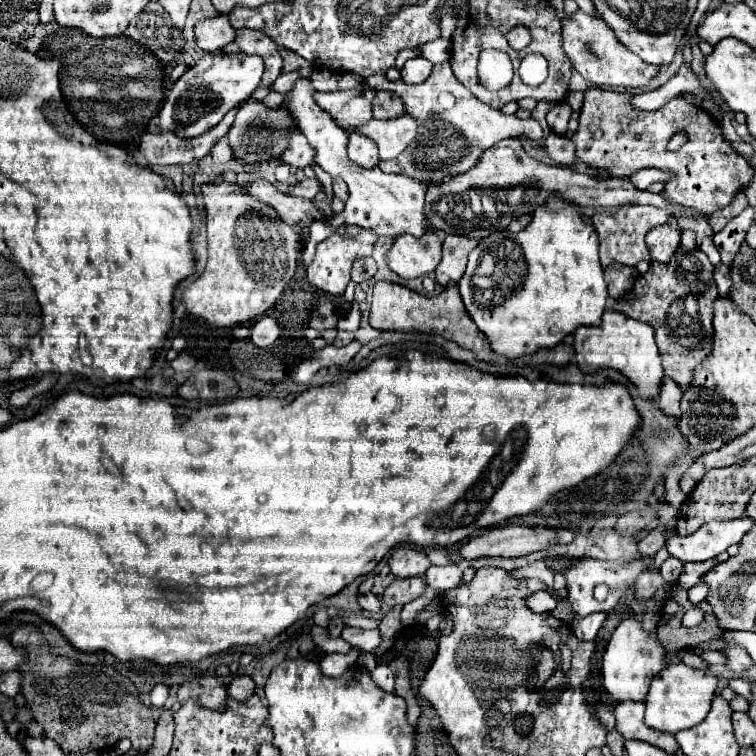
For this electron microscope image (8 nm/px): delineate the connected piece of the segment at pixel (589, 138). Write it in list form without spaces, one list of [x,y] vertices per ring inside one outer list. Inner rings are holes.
[[[590,88],[584,94],[584,106],[580,110],[580,126],[572,136],[576,144],[576,158],[584,160],[596,170],[614,176],[632,176],[640,168],[670,170],[676,176],[666,182],[664,192],[682,206],[694,208],[704,216],[730,204],[734,194],[744,188],[754,170],[738,156],[732,146],[722,138],[716,118],[684,98],[672,98],[656,112],[638,112],[628,104],[630,94],[618,94],[612,90]],[[678,134],[686,134],[686,144],[676,152],[668,152],[668,140]]]

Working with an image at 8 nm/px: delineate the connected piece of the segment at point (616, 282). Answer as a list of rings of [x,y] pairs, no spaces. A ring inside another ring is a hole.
[[[628,266],[606,268],[604,270],[604,278],[606,278],[606,284],[608,284],[608,296],[610,298],[624,296],[632,288],[634,276],[636,276],[636,270],[628,268]]]

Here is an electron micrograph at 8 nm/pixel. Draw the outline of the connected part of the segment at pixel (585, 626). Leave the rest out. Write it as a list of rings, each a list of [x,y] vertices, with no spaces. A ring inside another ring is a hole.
[[[596,612],[596,614],[590,614],[590,616],[586,616],[586,618],[582,618],[576,626],[574,626],[574,636],[578,638],[578,640],[594,640],[596,638],[596,634],[598,634],[598,630],[600,630],[600,626],[602,626],[602,622],[606,620],[606,614],[602,614],[602,612]]]

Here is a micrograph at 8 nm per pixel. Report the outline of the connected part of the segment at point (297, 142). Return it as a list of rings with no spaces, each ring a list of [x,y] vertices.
[[[292,134],[290,146],[282,156],[282,162],[294,166],[294,168],[306,168],[316,164],[316,152],[312,152],[312,146],[308,146],[308,140],[304,134]]]

